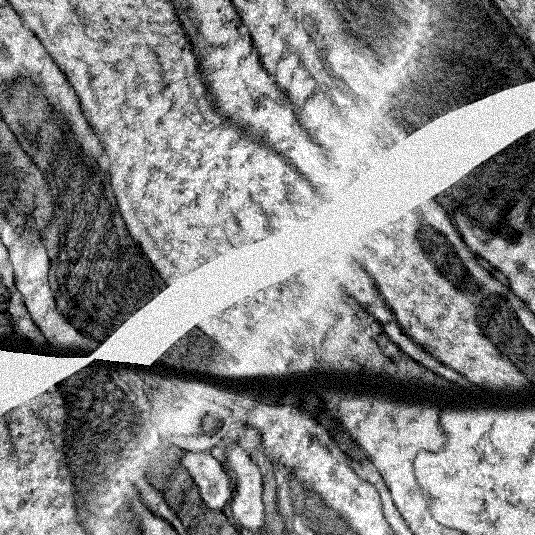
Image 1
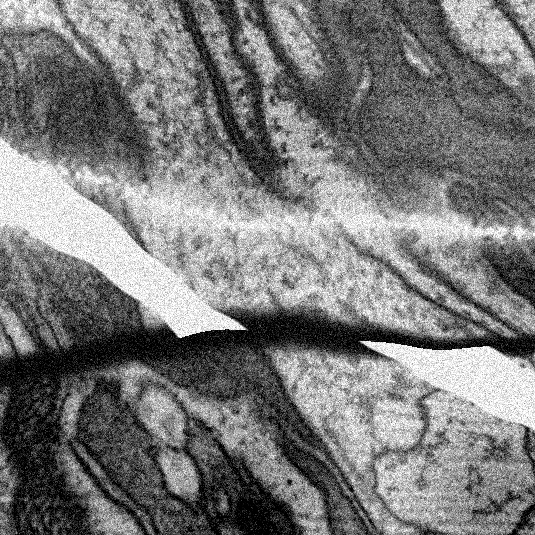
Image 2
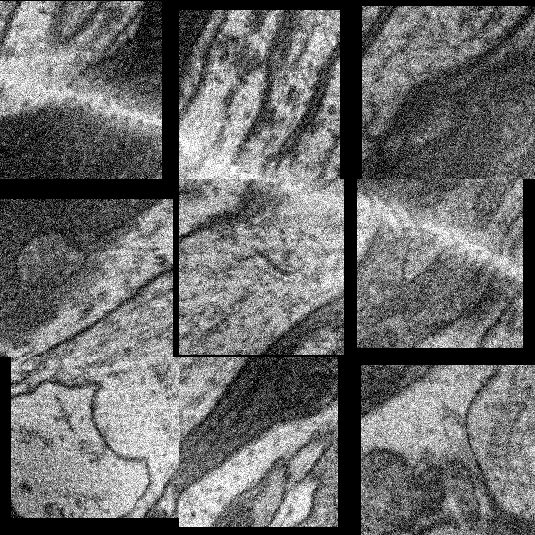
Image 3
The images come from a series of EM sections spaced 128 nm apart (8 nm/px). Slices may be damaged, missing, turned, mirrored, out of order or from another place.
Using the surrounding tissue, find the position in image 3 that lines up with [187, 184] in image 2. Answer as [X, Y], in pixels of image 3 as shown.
[367, 171]

